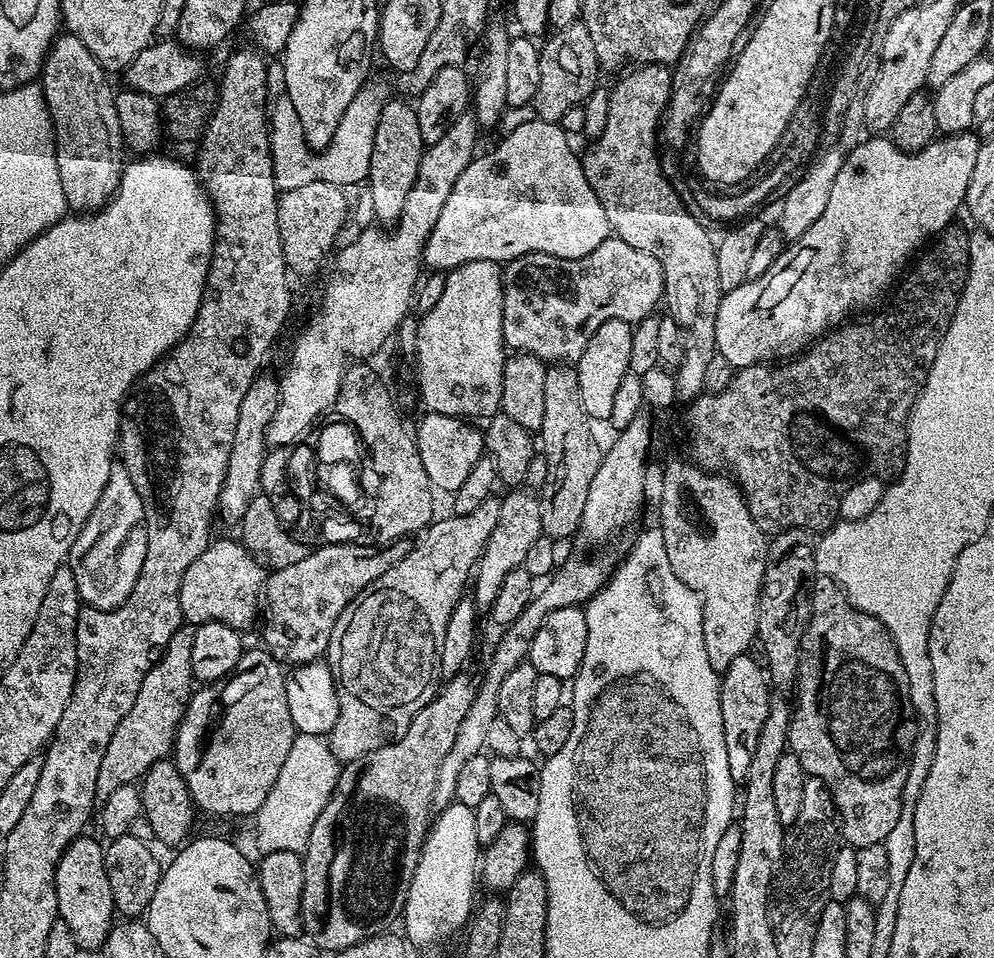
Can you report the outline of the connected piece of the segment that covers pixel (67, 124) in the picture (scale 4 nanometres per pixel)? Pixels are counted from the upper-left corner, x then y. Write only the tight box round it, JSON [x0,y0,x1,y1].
[38,34,126,214]

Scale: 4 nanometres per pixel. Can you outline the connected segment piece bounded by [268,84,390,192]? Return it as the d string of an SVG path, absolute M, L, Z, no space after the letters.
M373 84L363 87L350 102L333 136L332 144L319 154L312 151L304 140L302 122L299 121L298 111L292 104L288 102L283 105L284 108L271 109L268 144L272 147L274 178L280 192L289 192L315 180L349 186L348 184L356 184L359 180L361 183L367 177L372 153L372 132L378 130L378 118L390 99L386 85L372 86Z

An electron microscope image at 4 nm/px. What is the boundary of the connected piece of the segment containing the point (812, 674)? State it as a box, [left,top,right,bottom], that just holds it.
[788,575,918,850]

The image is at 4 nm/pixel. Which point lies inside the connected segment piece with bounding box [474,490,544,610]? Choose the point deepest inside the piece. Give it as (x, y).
(519, 525)

